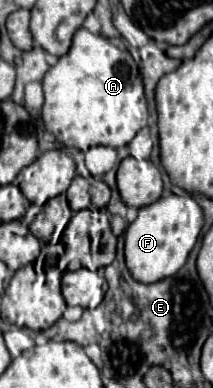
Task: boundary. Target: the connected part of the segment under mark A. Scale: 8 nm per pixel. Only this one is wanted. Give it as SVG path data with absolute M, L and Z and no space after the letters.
M79 28L65 56L43 76L45 104L41 118L45 130L61 144L86 152L91 146L127 146L147 126L147 102L135 60L113 46L105 36Z

